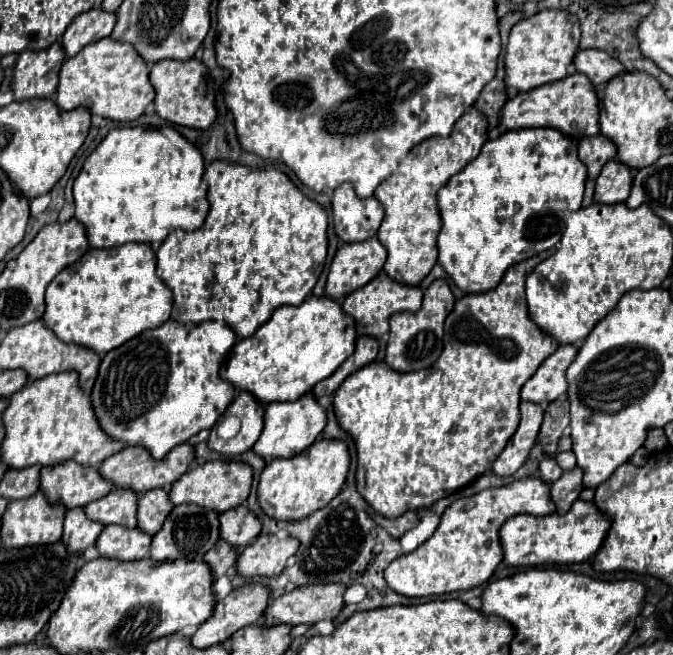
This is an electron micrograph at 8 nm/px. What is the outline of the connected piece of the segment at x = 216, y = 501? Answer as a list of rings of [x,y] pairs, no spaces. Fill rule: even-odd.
[[[206,461],[200,465],[194,465],[190,471],[186,471],[170,489],[170,499],[174,505],[180,503],[196,503],[206,509],[218,509],[218,513],[228,511],[232,507],[242,505],[252,487],[252,467],[248,463],[240,461]]]

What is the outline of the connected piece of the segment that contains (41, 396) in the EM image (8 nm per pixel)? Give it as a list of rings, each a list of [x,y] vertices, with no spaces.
[[[62,371],[50,377],[42,377],[38,381],[30,381],[24,389],[10,397],[10,405],[4,411],[4,427],[6,439],[2,443],[2,463],[10,465],[10,469],[24,469],[30,465],[56,465],[60,461],[74,459],[86,467],[98,467],[106,457],[118,453],[124,445],[122,441],[114,441],[110,435],[102,433],[98,419],[92,409],[90,395],[86,395],[78,383],[78,373]]]

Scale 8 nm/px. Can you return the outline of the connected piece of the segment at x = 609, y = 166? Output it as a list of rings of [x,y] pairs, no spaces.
[[[610,159],[596,179],[594,201],[596,203],[608,203],[608,205],[622,203],[628,199],[630,187],[632,187],[630,167],[626,167],[618,159]]]

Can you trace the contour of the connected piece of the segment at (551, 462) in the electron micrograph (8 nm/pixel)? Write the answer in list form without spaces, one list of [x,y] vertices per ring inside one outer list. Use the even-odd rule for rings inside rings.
[[[546,457],[540,461],[540,479],[544,479],[546,483],[554,483],[560,475],[562,475],[562,469],[554,457]]]

